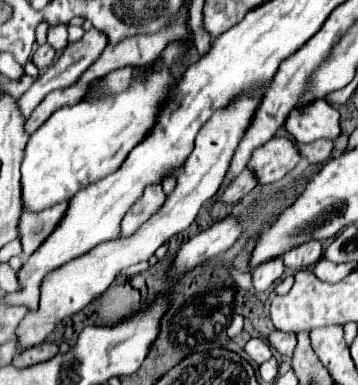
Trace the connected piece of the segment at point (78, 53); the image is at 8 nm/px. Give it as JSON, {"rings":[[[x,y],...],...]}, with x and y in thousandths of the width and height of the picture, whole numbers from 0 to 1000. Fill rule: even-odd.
{"rings":[[[249,75],[221,106],[193,112],[193,117],[182,122],[182,132],[170,138],[170,148],[165,148],[126,190],[115,190],[115,195],[98,205],[98,216],[81,226],[75,242],[64,242],[64,247],[47,257],[47,273],[53,273],[53,288],[59,288],[64,309],[81,309],[87,294],[98,288],[98,278],[103,278],[103,273],[126,257],[126,247],[137,247],[142,236],[154,236],[154,231],[187,231],[187,226],[209,221],[209,216],[221,210],[221,200],[277,153],[277,143],[288,138],[293,117],[299,117],[299,96],[293,96],[282,81],[271,81],[271,75]]]}

